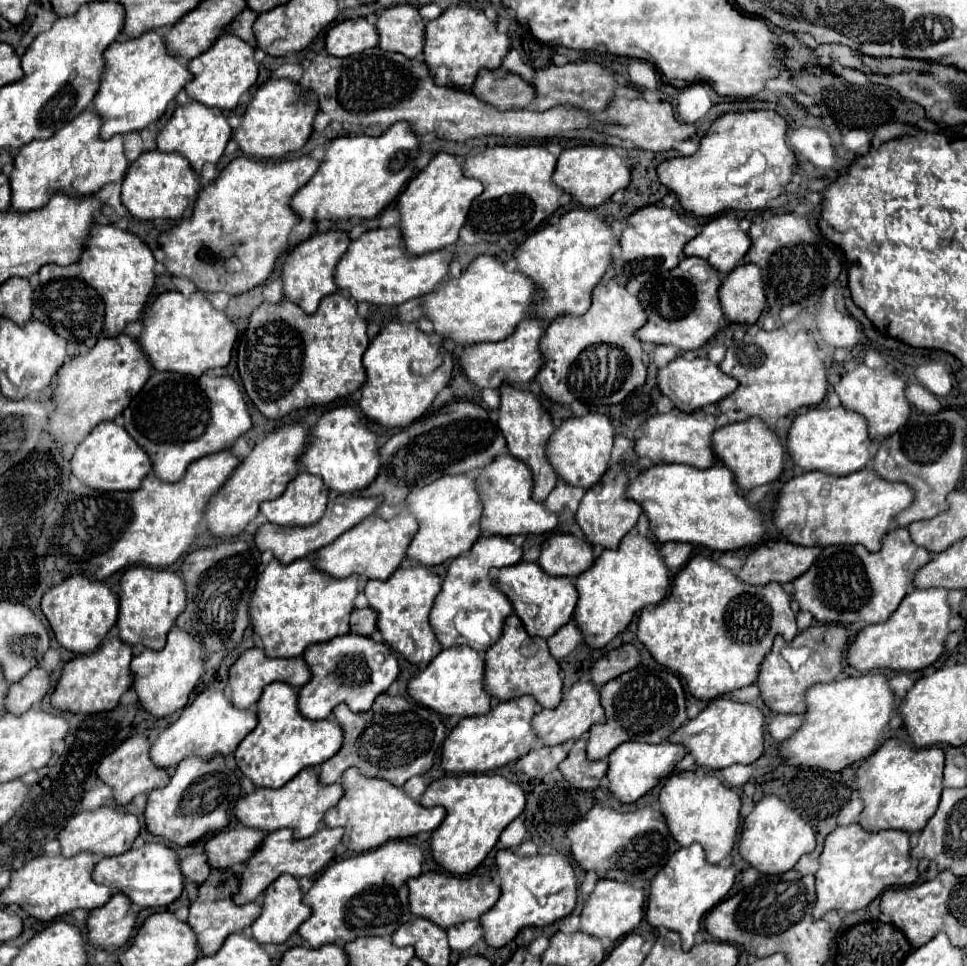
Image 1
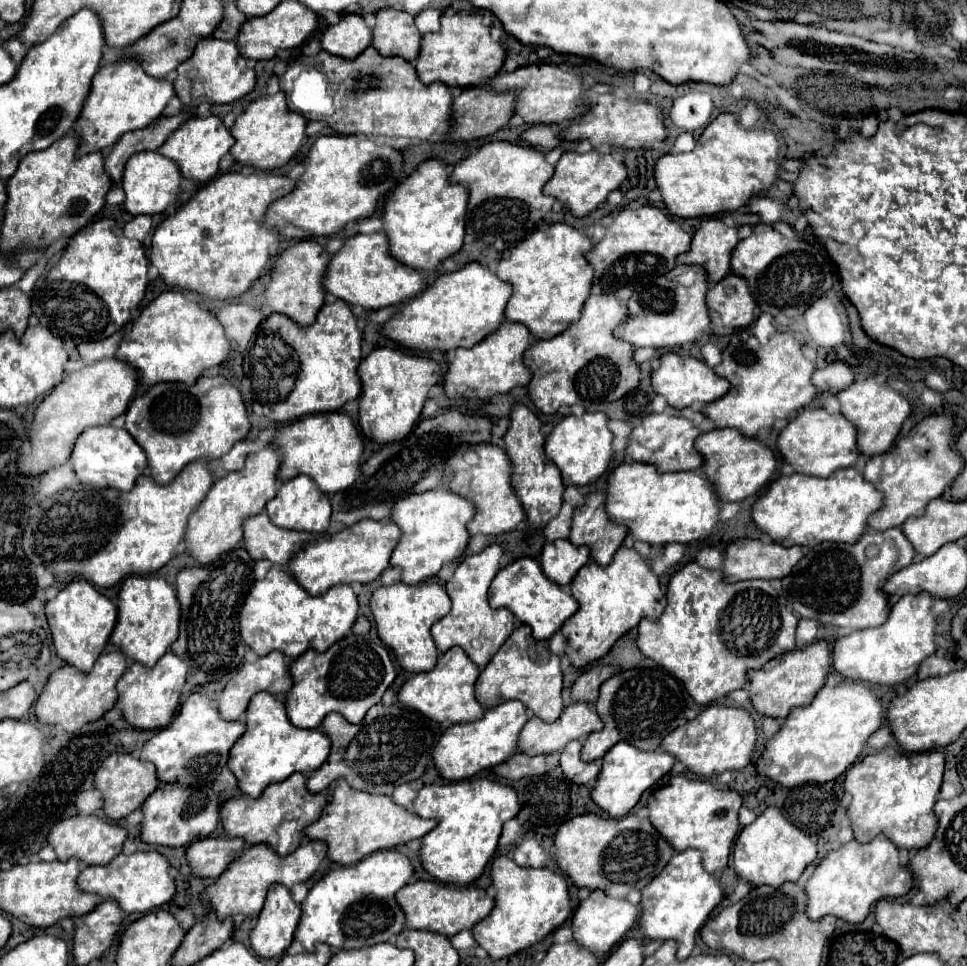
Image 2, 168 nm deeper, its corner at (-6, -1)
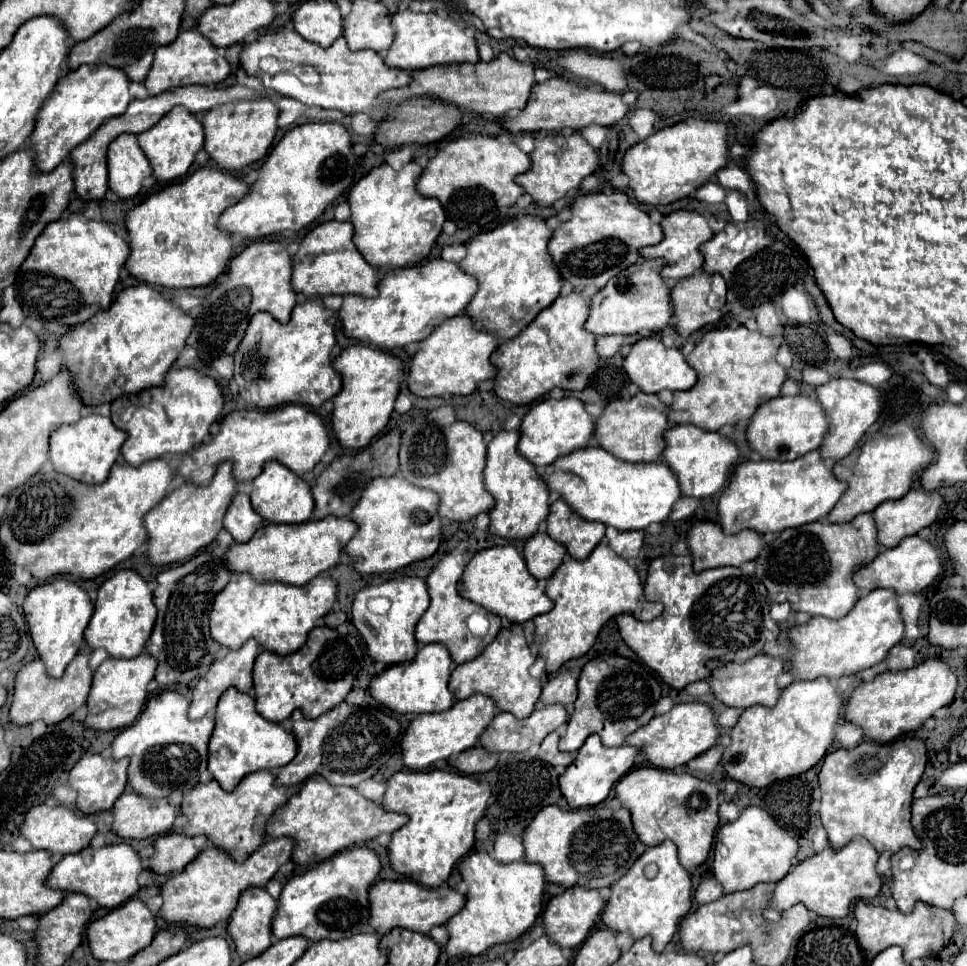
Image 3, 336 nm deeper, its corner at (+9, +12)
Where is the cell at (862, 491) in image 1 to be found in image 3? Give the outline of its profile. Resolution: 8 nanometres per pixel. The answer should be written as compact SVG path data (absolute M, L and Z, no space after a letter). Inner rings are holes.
M820 451L806 453L796 461L742 461L718 501L718 515L724 533L736 534L744 529L758 533L780 533L790 527L802 527L828 517L848 485L832 473Z

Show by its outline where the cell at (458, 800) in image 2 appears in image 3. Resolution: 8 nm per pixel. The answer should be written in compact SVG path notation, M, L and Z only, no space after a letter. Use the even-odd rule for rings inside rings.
M432 769L392 775L382 801L384 809L410 817L408 823L392 835L388 847L392 867L420 885L442 885L452 867L474 847L474 827L484 817L490 795L488 783L458 771Z

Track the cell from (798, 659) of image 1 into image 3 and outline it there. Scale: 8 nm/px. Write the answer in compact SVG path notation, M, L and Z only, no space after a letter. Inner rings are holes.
M760 653L744 663L726 663L726 661L710 661L708 667L712 669L710 685L716 697L728 705L728 707L740 707L748 709L752 705L776 705L780 699L782 689L776 683L776 677L786 671L782 657L772 657L766 653Z

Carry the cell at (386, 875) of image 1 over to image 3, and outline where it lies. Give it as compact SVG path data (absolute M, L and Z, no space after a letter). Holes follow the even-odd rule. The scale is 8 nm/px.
M352 847L294 875L282 889L272 933L278 939L302 935L310 941L342 939L370 929L368 889L378 877L380 857L370 847Z

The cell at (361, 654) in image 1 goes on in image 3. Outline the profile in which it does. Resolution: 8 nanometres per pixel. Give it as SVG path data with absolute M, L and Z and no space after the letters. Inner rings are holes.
M326 625L316 627L302 649L290 655L278 655L262 651L254 665L254 689L258 713L274 723L282 723L292 711L302 709L304 717L316 719L338 703L342 703L354 687L354 681L362 669L366 649L354 635L340 635L336 629Z

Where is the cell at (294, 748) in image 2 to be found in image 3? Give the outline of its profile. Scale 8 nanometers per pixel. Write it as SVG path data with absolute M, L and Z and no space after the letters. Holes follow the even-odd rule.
M236 687L224 691L216 707L216 727L208 745L208 769L226 791L232 791L248 773L288 765L288 761L296 757L296 749L298 745L292 731L264 719L256 711L256 699L252 695Z

